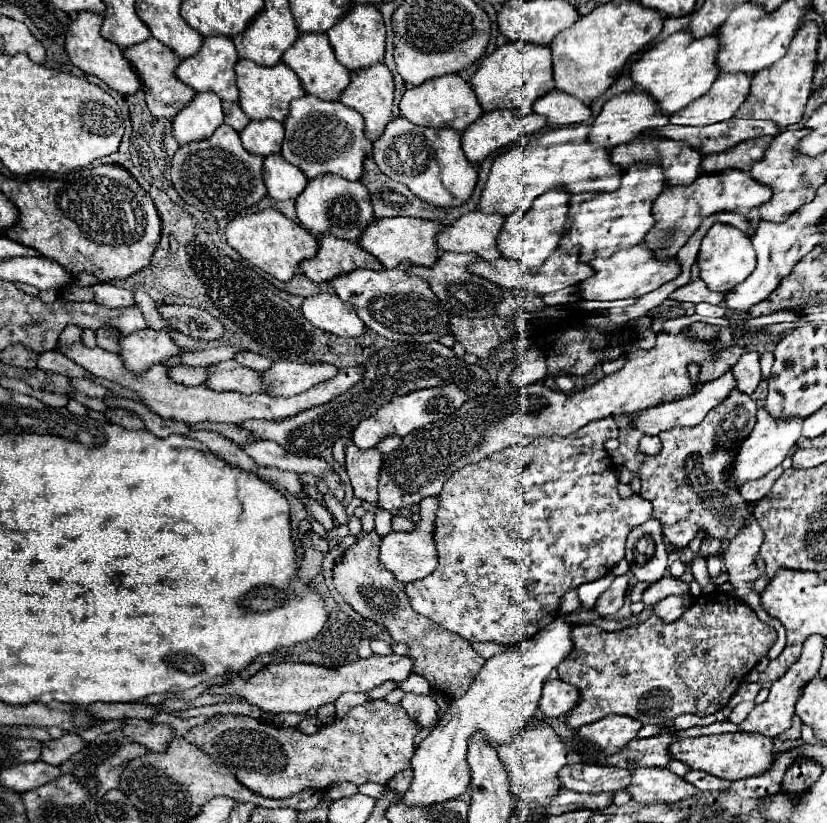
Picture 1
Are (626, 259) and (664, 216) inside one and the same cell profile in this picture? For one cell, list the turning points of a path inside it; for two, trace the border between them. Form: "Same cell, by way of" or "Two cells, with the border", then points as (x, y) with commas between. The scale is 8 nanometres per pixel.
Two cells, with the border (643, 243), (648, 249), (652, 251), (652, 253), (656, 255), (656, 257), (660, 258), (662, 261), (669, 261), (675, 259)

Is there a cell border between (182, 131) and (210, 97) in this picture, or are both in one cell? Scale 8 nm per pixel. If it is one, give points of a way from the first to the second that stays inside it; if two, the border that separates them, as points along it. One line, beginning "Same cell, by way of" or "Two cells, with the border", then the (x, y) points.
Same cell, by way of (199, 119)

